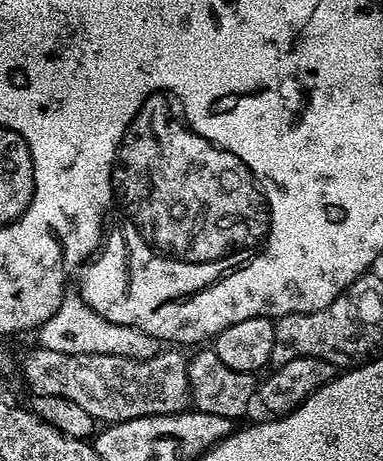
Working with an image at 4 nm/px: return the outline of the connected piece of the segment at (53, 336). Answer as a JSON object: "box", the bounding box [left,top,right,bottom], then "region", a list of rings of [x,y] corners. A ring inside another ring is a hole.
{"box":[37,294,163,359],"region":[[[67,294],[55,306],[52,317],[37,328],[37,342],[48,349],[56,349],[73,355],[123,355],[129,359],[151,359],[163,350],[163,340],[152,337],[135,327],[123,323],[113,323],[100,317],[86,304],[85,299]]]}

